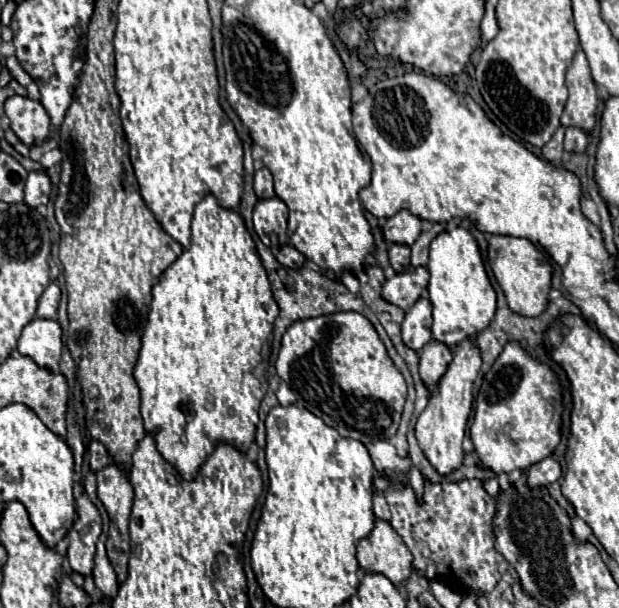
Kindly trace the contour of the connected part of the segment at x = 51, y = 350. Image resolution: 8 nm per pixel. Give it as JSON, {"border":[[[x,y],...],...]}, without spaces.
{"border":[[[34,317],[18,339],[18,351],[32,357],[40,367],[58,369],[62,351],[62,327],[56,319]]]}

